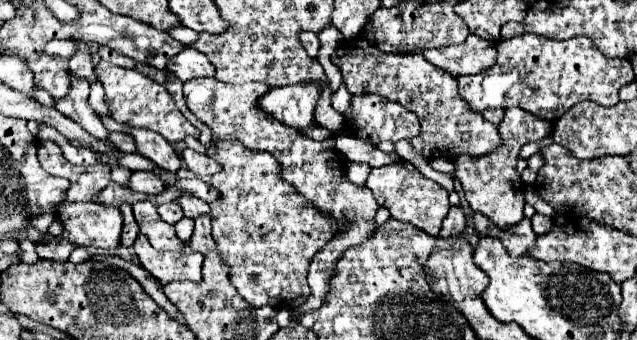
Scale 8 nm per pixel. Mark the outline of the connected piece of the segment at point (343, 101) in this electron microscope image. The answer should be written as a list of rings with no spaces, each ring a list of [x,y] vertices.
[[[342,82],[342,86],[340,86],[340,88],[334,92],[334,96],[332,96],[332,106],[334,106],[334,110],[338,110],[346,120],[352,118],[352,114],[350,114],[350,98],[352,98],[352,94],[346,90],[344,82]]]

